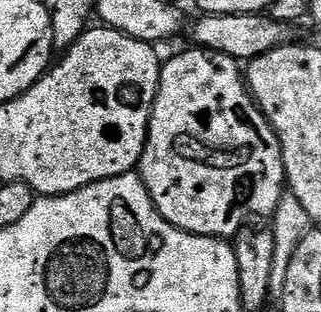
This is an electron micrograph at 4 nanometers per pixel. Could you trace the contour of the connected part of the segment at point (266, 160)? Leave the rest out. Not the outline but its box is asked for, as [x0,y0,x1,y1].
[139,47,287,239]

